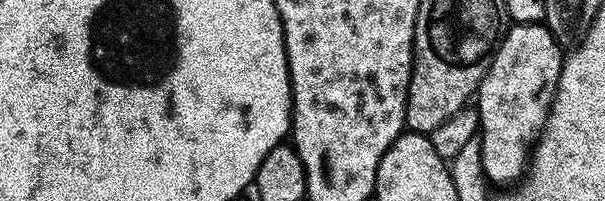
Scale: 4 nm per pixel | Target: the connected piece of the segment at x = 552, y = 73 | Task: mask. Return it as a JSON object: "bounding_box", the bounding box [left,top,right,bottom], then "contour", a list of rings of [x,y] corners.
{"bounding_box":[477,22,564,185],"contour":[[[542,22],[538,23],[515,23],[511,28],[506,28],[505,34],[499,40],[499,46],[493,52],[491,60],[491,68],[487,71],[487,78],[484,79],[481,90],[477,95],[477,103],[479,99],[479,119],[483,122],[482,135],[482,152],[483,158],[486,160],[486,177],[488,180],[494,181],[496,179],[499,183],[507,183],[503,185],[511,185],[514,179],[522,180],[525,172],[529,167],[529,160],[533,154],[533,144],[538,140],[539,136],[543,134],[543,127],[547,123],[547,114],[551,112],[551,102],[555,100],[555,90],[559,88],[559,78],[563,72],[564,56],[559,55],[560,40],[551,32],[551,28],[544,25]]]}

